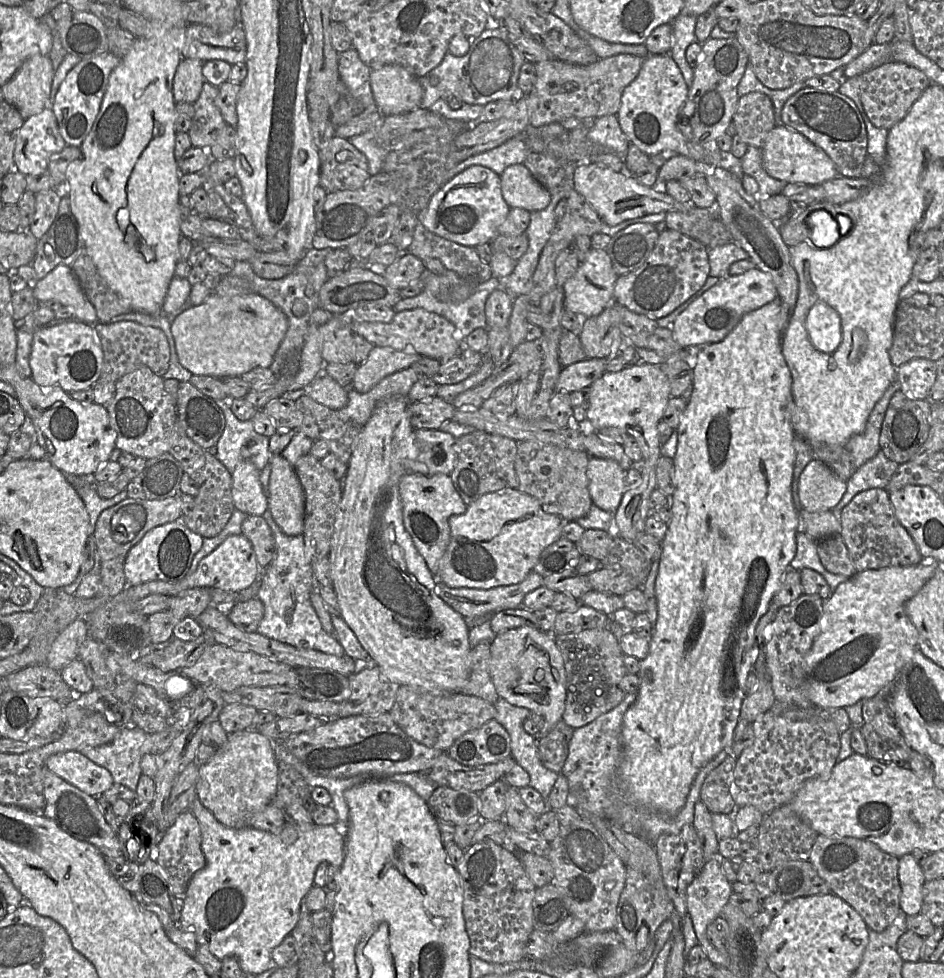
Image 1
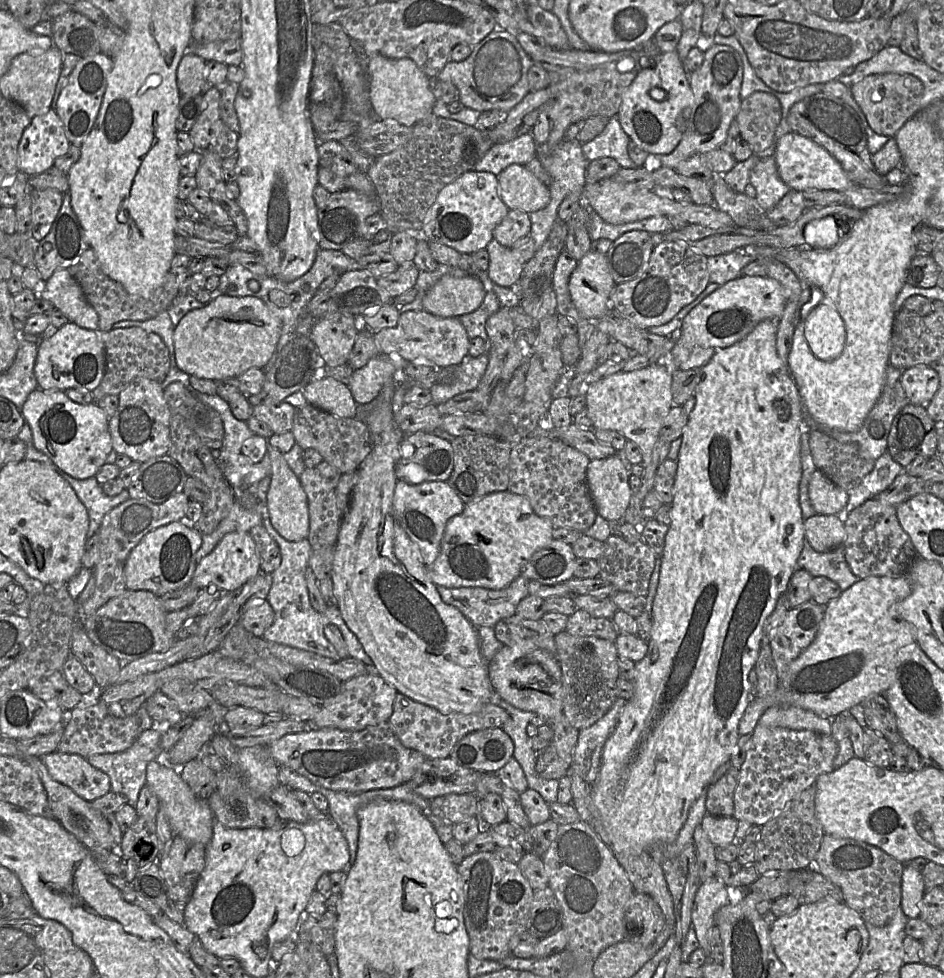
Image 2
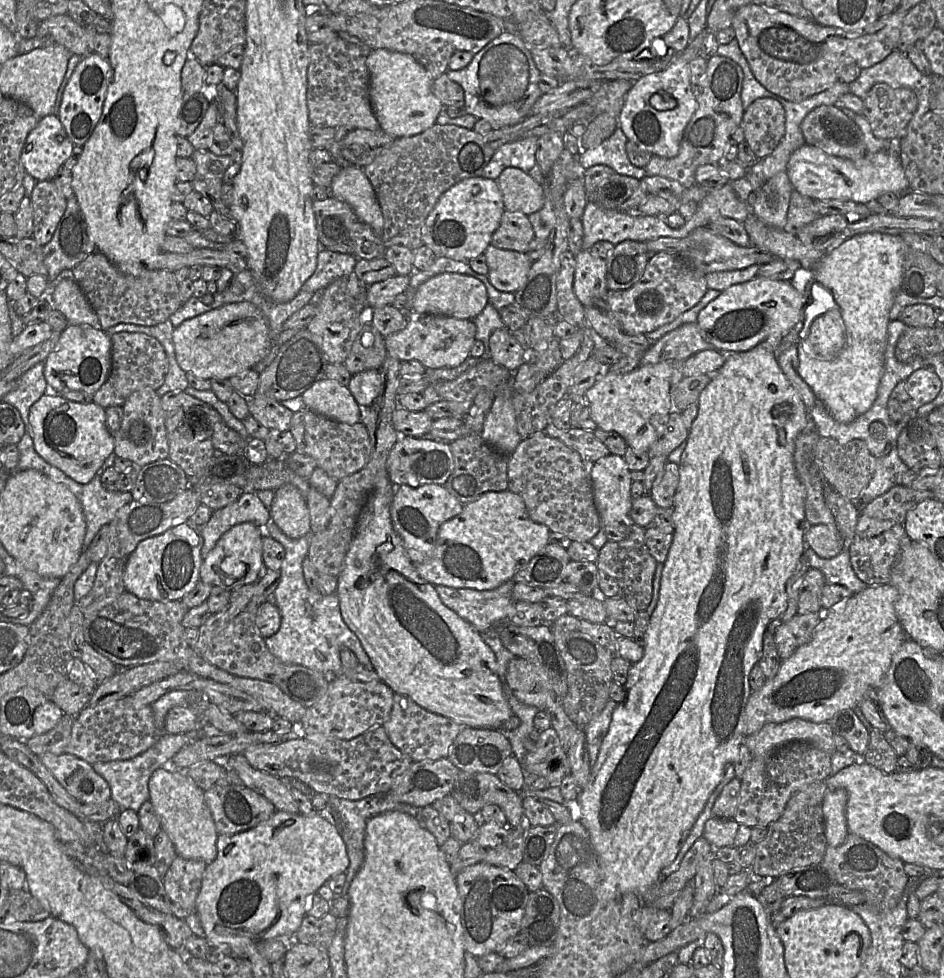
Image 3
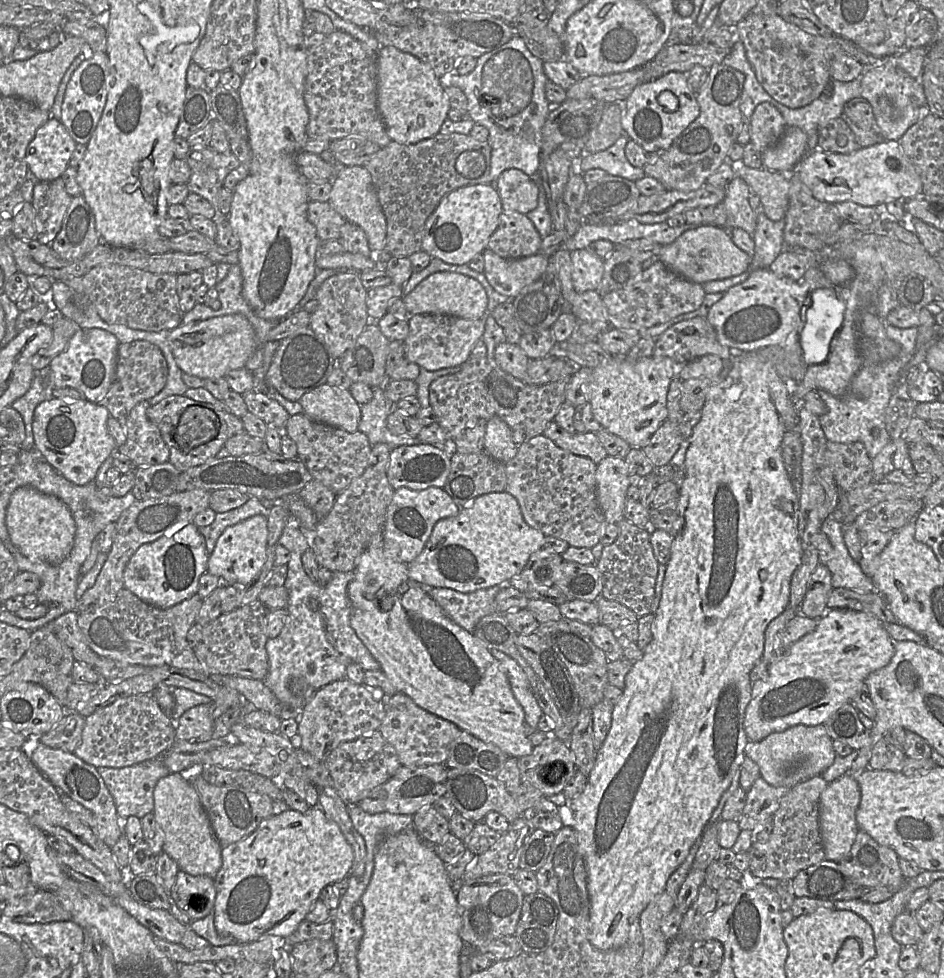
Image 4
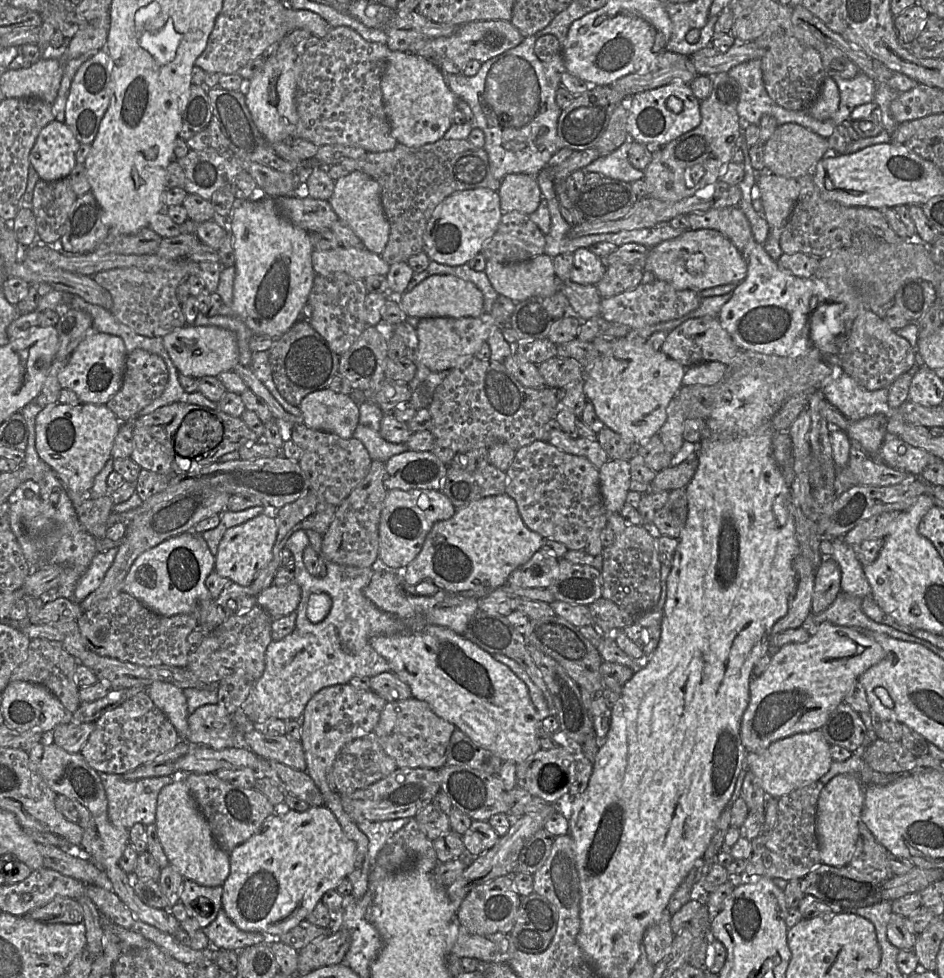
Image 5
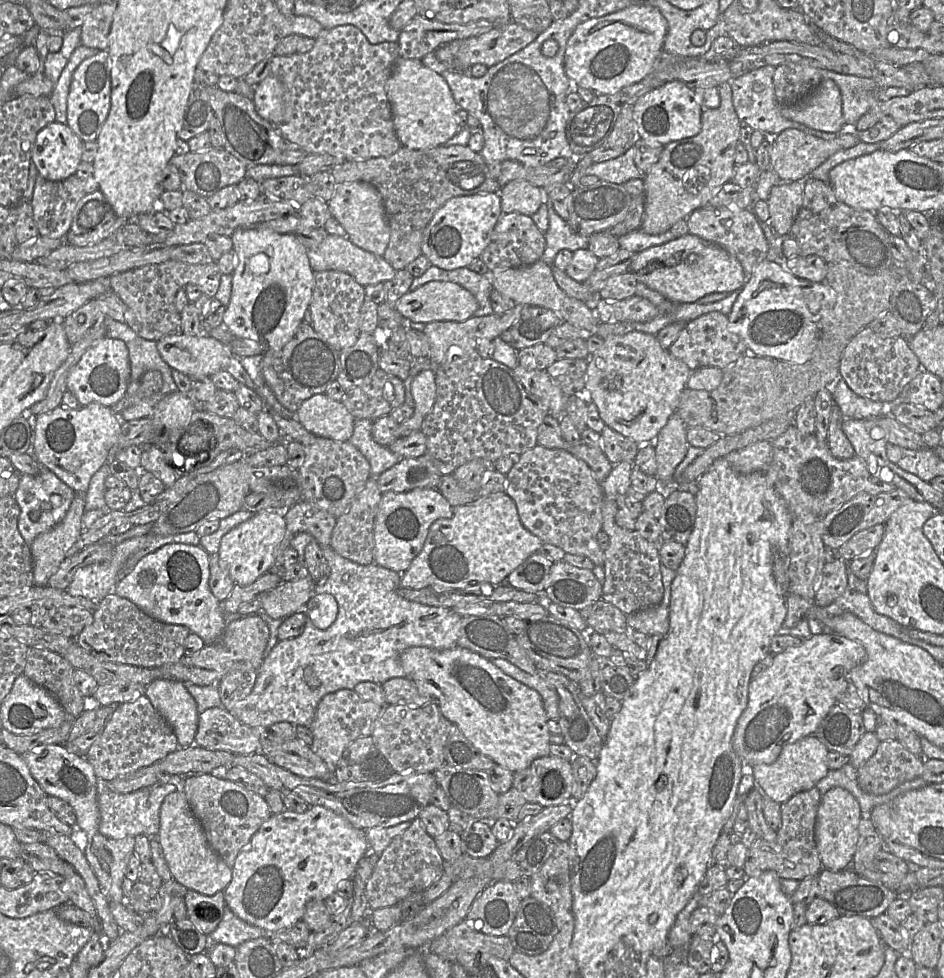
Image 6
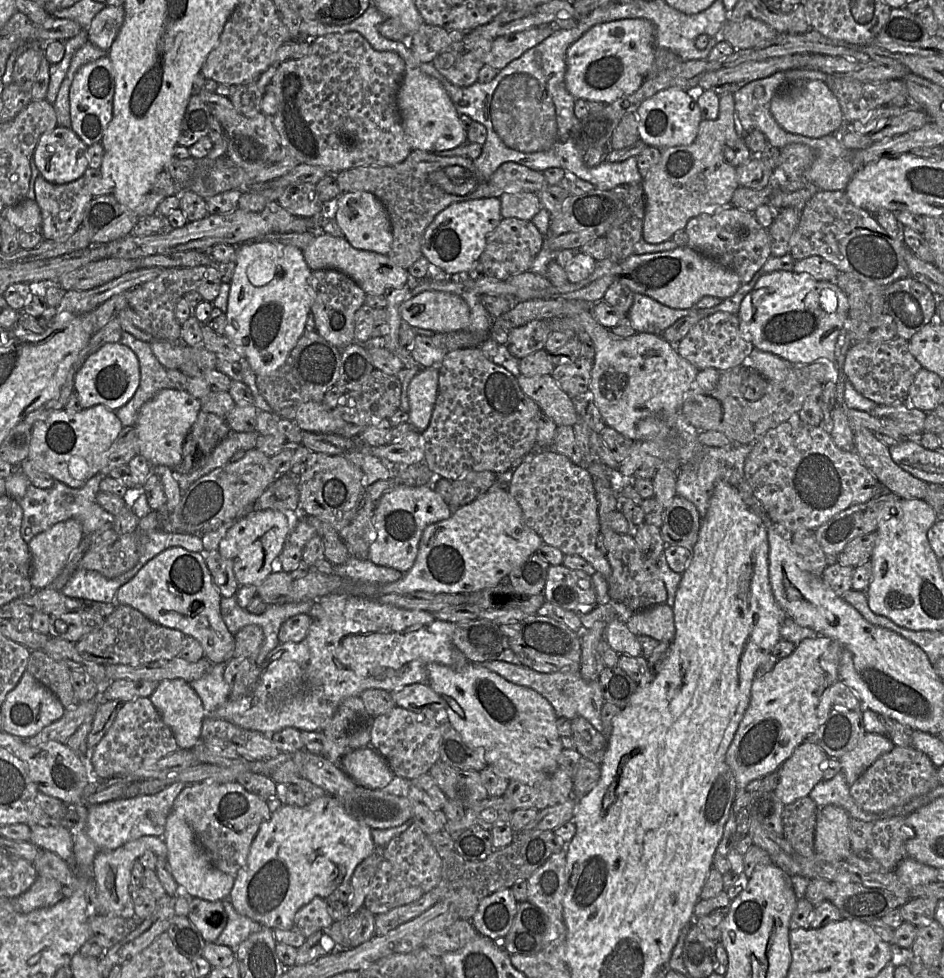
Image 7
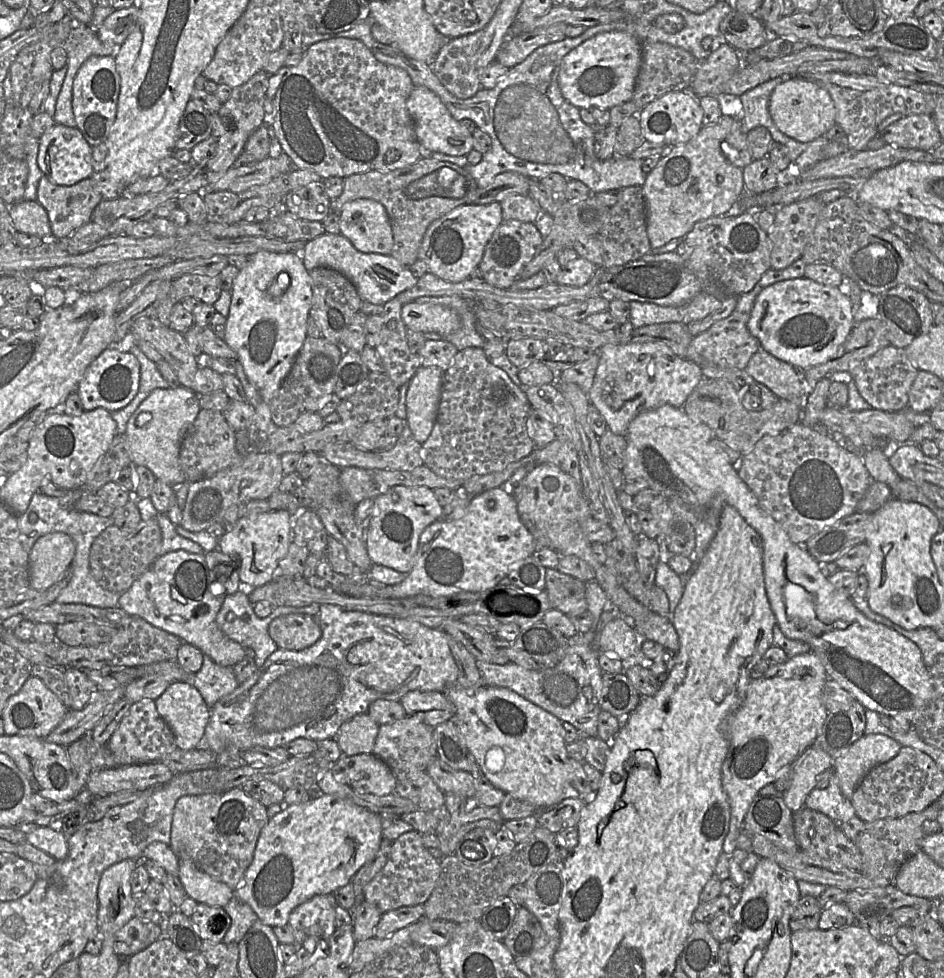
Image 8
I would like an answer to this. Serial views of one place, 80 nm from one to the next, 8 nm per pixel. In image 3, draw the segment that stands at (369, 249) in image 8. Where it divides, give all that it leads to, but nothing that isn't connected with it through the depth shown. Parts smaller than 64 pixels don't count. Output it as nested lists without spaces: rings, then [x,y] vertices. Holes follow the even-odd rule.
[[[353,164],[342,167],[332,180],[330,195],[346,202],[358,220],[370,225],[378,234],[382,234],[383,213],[375,190],[363,168]]]

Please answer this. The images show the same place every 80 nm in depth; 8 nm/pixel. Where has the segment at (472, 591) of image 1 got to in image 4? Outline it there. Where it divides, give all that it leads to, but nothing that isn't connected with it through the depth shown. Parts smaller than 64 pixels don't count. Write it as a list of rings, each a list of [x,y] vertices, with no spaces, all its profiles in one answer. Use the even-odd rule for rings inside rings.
[[[509,583],[469,593],[423,584],[421,588],[454,623],[468,632],[472,632],[481,618],[495,613],[495,597],[506,586],[509,586]]]

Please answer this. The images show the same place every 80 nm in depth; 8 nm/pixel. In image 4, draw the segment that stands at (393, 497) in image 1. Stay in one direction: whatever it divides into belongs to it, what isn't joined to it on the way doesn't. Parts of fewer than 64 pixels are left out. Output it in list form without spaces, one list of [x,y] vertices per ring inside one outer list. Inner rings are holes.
[[[383,532],[377,533],[371,540],[367,549],[361,554],[354,569],[354,577],[348,585],[348,597],[351,603],[350,624],[371,655],[380,664],[380,670],[388,677],[396,690],[410,697],[420,708],[448,720],[457,725],[461,730],[467,731],[486,743],[499,747],[509,756],[520,758],[529,755],[534,746],[525,734],[525,713],[516,700],[507,677],[498,660],[491,654],[487,646],[472,632],[468,632],[454,623],[441,609],[441,607],[425,592],[421,585],[412,580],[408,575],[407,564],[393,561],[384,553]]]

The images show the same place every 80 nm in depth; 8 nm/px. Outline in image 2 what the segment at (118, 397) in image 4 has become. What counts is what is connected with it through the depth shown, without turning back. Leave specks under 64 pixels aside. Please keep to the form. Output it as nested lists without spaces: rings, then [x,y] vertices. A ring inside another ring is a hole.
[[[133,326],[100,331],[105,346],[106,368],[101,383],[92,391],[94,401],[106,395],[119,395],[134,379],[147,378],[162,383],[169,372],[169,351],[162,338]]]

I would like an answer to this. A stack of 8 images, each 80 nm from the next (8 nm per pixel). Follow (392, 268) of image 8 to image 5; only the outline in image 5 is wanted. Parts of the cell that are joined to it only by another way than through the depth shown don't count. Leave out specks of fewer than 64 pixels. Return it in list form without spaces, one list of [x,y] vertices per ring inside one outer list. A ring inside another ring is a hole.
[[[339,246],[330,250],[314,250],[312,266],[316,274],[343,272],[357,280],[373,275],[386,276],[390,265],[380,255],[367,249]]]

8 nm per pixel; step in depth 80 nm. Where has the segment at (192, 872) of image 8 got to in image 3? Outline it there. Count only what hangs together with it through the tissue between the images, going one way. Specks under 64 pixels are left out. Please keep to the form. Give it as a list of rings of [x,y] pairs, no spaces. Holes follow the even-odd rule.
[[[189,768],[181,772],[155,770],[148,783],[150,801],[159,818],[161,828],[172,841],[176,854],[184,859],[212,863],[217,857],[218,833],[211,812],[205,802],[204,791],[187,776]]]

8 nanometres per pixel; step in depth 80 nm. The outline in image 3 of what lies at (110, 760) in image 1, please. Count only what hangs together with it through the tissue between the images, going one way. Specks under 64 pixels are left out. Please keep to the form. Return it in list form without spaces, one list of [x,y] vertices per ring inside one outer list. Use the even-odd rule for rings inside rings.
[[[206,724],[203,728],[197,728],[193,731],[183,734],[169,734],[162,732],[157,742],[142,754],[129,759],[117,760],[111,762],[96,762],[91,766],[99,775],[101,775],[109,784],[111,789],[111,799],[113,799],[121,810],[131,809],[138,812],[142,804],[150,800],[148,788],[149,779],[152,773],[163,768],[167,760],[171,759],[183,746],[195,742],[207,735],[225,734],[216,730],[213,726]]]

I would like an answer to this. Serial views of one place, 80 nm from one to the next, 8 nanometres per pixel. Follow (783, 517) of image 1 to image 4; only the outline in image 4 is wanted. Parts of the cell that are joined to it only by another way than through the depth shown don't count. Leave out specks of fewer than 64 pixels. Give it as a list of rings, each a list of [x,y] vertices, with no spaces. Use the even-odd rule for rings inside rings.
[[[734,352],[732,358],[730,359],[730,362],[732,364],[727,377],[721,383],[717,384],[716,386],[710,389],[706,396],[705,404],[701,410],[701,419],[694,427],[691,437],[689,439],[685,439],[689,441],[689,447],[686,452],[685,462],[683,465],[683,480],[679,486],[678,533],[674,538],[671,556],[669,562],[666,565],[666,572],[662,585],[661,600],[654,618],[654,622],[652,624],[652,641],[648,646],[647,650],[644,652],[642,658],[632,664],[631,670],[626,676],[626,683],[623,689],[623,695],[620,700],[614,705],[611,728],[603,745],[598,750],[597,758],[594,767],[590,775],[588,776],[586,787],[584,791],[572,801],[571,805],[574,814],[574,825],[572,827],[574,828],[577,835],[578,844],[586,865],[588,876],[588,890],[591,903],[589,939],[594,946],[602,950],[618,949],[627,942],[631,924],[635,920],[639,919],[639,916],[643,909],[646,907],[646,905],[651,901],[651,899],[655,895],[657,895],[664,889],[669,876],[679,867],[679,865],[684,862],[692,844],[702,833],[704,826],[709,821],[714,809],[718,805],[722,794],[730,786],[731,780],[735,772],[739,770],[740,765],[743,762],[743,758],[745,756],[744,748],[748,742],[748,738],[744,730],[744,718],[747,705],[749,704],[749,701],[751,699],[752,683],[750,681],[750,672],[753,669],[754,665],[760,659],[762,659],[764,651],[764,637],[767,626],[772,620],[782,614],[789,605],[791,580],[793,574],[795,573],[801,562],[802,547],[798,525],[799,495],[795,490],[784,465],[782,457],[782,439],[786,432],[797,428],[799,423],[799,406],[802,406],[802,404],[797,404],[793,400],[791,396],[790,387],[782,380],[782,378],[778,375],[772,365],[767,363],[763,359],[737,359],[737,356]]]

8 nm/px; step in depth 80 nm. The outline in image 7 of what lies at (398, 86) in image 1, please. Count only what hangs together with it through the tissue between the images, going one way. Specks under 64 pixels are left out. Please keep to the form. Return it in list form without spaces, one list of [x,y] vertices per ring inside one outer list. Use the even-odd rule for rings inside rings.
[[[406,68],[397,92],[397,106],[406,140],[413,150],[441,152],[455,149],[467,141],[468,127],[464,127],[459,120],[447,92],[437,79],[419,68]]]

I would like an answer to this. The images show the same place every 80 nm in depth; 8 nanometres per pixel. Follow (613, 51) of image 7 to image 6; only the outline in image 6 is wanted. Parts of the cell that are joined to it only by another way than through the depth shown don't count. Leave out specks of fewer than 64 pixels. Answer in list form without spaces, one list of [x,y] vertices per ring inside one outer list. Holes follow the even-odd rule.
[[[633,2],[630,6],[603,17],[579,24],[566,45],[564,69],[578,86],[595,94],[615,94],[642,81],[663,55],[668,23],[653,5]]]

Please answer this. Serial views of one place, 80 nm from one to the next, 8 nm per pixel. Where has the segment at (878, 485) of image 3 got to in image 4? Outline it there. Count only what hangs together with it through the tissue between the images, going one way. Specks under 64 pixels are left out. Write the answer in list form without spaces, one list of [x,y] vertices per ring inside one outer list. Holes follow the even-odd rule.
[[[904,439],[891,440],[872,462],[873,482],[884,482],[884,477],[894,470],[917,475],[909,456],[908,443]]]

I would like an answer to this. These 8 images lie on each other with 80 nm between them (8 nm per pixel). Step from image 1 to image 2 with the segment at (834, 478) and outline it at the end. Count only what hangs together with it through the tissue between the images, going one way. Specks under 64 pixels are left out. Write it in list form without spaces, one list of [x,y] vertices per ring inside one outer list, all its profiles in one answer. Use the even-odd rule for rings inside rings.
[[[819,469],[811,475],[808,493],[816,514],[823,515],[840,515],[849,498],[846,490],[833,483]]]

